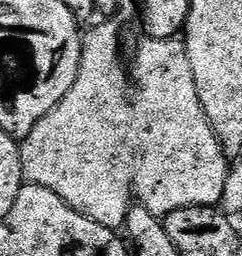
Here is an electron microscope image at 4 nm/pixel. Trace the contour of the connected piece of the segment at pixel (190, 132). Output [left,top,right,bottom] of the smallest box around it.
[20,19,215,230]

